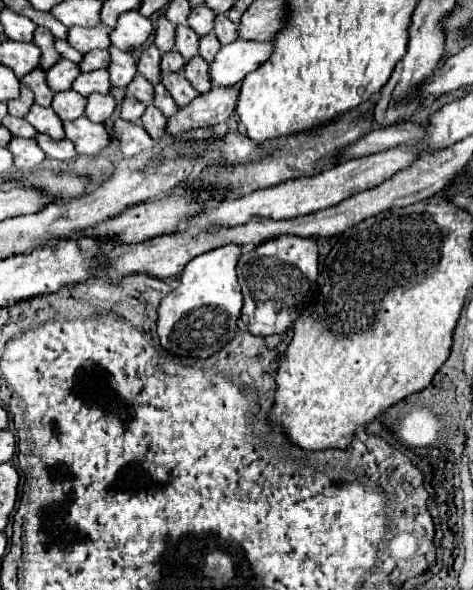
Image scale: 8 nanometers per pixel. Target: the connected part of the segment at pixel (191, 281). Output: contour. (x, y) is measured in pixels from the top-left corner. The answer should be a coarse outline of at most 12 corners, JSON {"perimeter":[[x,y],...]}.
{"perimeter":[[240,246],[186,264],[158,306],[166,352],[206,360],[236,336]]}

